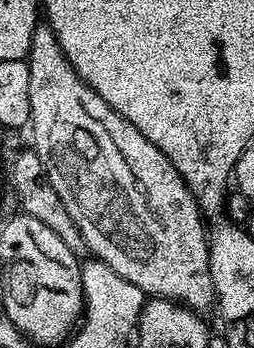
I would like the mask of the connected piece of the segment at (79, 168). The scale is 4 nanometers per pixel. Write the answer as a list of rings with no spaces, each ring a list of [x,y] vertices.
[[[37,21],[34,28],[34,37],[31,41],[31,50],[27,57],[28,71],[30,72],[30,108],[31,116],[29,118],[30,131],[32,130],[32,148],[37,156],[42,160],[45,178],[54,192],[58,192],[58,200],[62,200],[62,204],[66,204],[66,212],[70,212],[70,220],[74,220],[74,224],[80,233],[80,241],[85,247],[88,246],[93,250],[95,257],[101,262],[105,262],[114,272],[118,272],[118,276],[122,276],[122,280],[130,280],[130,284],[134,284],[146,296],[153,298],[169,298],[172,302],[178,302],[181,306],[188,306],[191,310],[197,312],[205,312],[204,310],[213,309],[216,306],[216,293],[214,292],[214,280],[208,271],[208,234],[206,233],[205,219],[200,212],[200,206],[196,203],[196,197],[190,192],[190,188],[182,180],[181,174],[174,164],[171,164],[168,157],[151,144],[149,138],[142,135],[142,132],[130,124],[120,113],[114,112],[112,108],[104,100],[100,94],[94,92],[84,81],[76,74],[76,70],[66,60],[65,54],[61,50],[61,46],[54,36],[53,30],[47,21]]]

